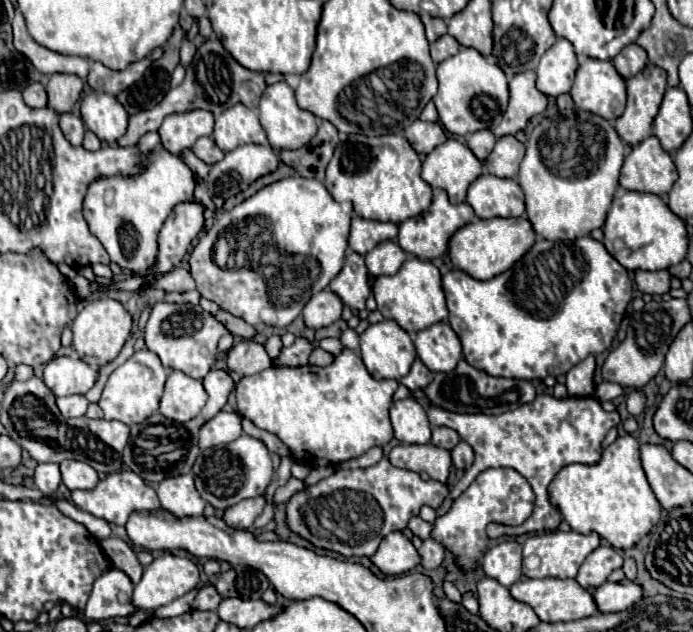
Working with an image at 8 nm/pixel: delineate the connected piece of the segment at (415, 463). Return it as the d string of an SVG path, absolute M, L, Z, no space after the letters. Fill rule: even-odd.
M398 444L388 454L390 462L396 468L412 470L412 472L428 472L432 480L446 482L452 460L450 452L444 448L438 448L434 444Z

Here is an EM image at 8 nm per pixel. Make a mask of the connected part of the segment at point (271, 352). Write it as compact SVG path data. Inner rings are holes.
M272 336L272 338L268 338L268 340L266 340L266 344L264 344L264 348L266 348L268 356L270 356L272 360L276 360L276 358L278 358L278 354L280 354L280 350L282 350L280 336Z

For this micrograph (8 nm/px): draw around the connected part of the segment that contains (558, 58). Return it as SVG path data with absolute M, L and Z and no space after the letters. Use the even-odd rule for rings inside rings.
M558 38L552 48L540 58L536 68L536 88L546 96L560 96L570 92L578 62L572 44L568 40Z

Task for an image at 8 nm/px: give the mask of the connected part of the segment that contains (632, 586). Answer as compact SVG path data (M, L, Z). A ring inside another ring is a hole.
M624 580L624 582L606 582L596 588L594 602L600 614L608 612L622 612L624 608L630 608L642 598L642 588L636 582Z

